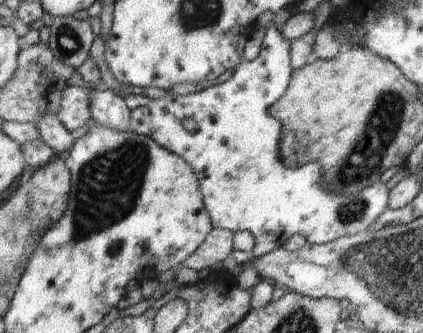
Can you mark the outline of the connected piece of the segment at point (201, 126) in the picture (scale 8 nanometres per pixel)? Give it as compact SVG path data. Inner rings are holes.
M271 24L262 39L262 46L259 55L253 61L247 62L243 60L237 67L234 67L235 71L229 80L200 92L187 94L186 96L173 95L172 97L163 96L156 99L150 98L147 99L143 105L139 105L139 107L135 107L130 111L129 127L131 131L151 137L151 139L156 141L161 147L164 147L171 153L179 155L179 157L182 157L191 166L193 173L197 176L199 191L202 195L205 209L211 218L213 228L221 228L230 231L231 233L249 230L253 234L253 237L255 237L256 242L253 253L257 258L265 255L268 251L281 247L281 245L283 245L291 236L297 234L302 235L309 244L324 244L343 236L352 236L359 232L365 232L367 226L371 225L371 222L374 222L375 218L379 217L379 214L383 213L385 208L389 208L388 199L390 195L386 184L378 182L377 184L373 184L371 187L366 187L358 194L342 196L331 193L322 185L322 169L318 161L299 166L297 169L289 169L281 161L281 157L279 155L281 122L276 120L272 115L269 115L268 109L285 93L288 83L290 82L291 74L293 73L289 53L290 41L291 40L287 40L283 37L281 32ZM269 236L275 240L273 242L268 242L267 237Z

